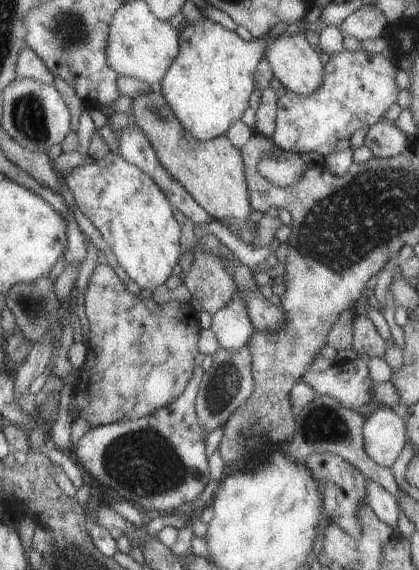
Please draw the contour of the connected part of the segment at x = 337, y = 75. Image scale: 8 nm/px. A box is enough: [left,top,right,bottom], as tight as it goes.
[270,48,399,158]

